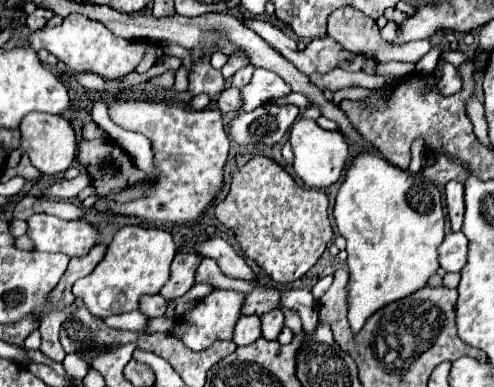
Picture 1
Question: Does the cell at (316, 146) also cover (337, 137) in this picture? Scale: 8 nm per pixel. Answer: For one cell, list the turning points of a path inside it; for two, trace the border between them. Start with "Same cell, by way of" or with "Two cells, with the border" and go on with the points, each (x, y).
Same cell, by way of (326, 145)

